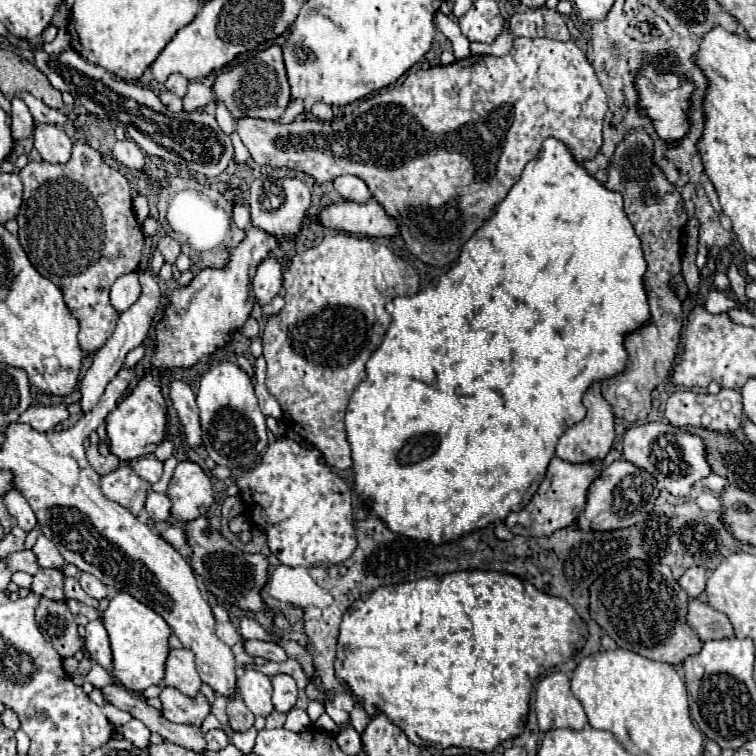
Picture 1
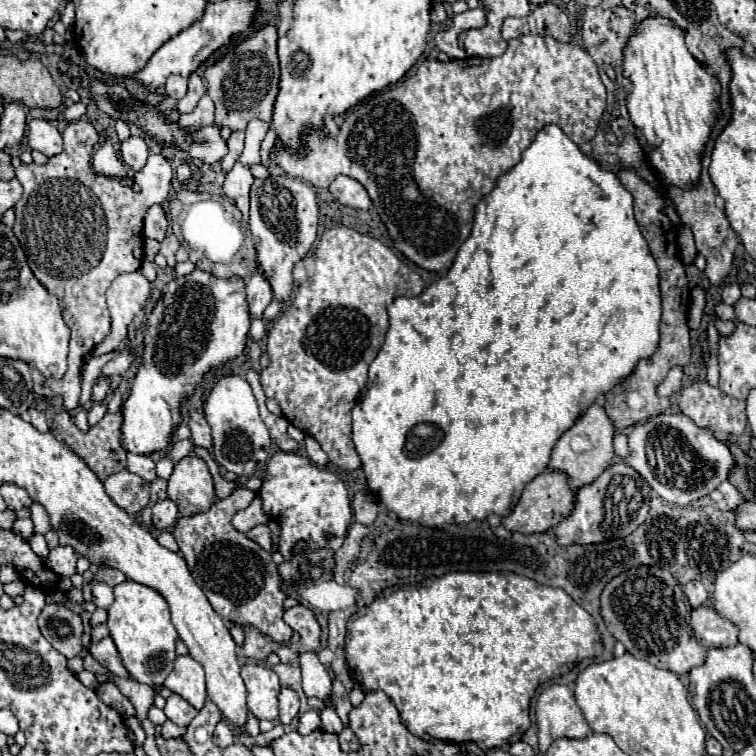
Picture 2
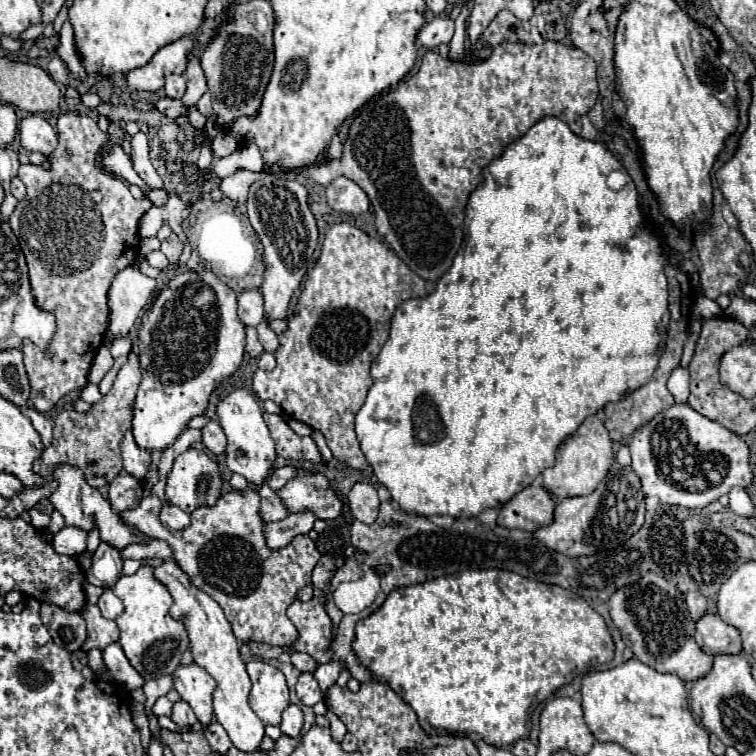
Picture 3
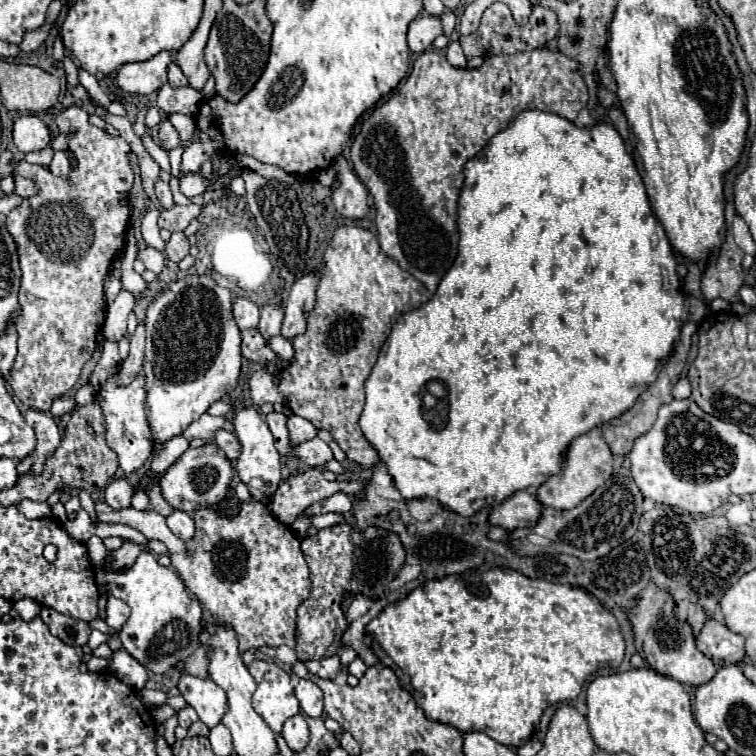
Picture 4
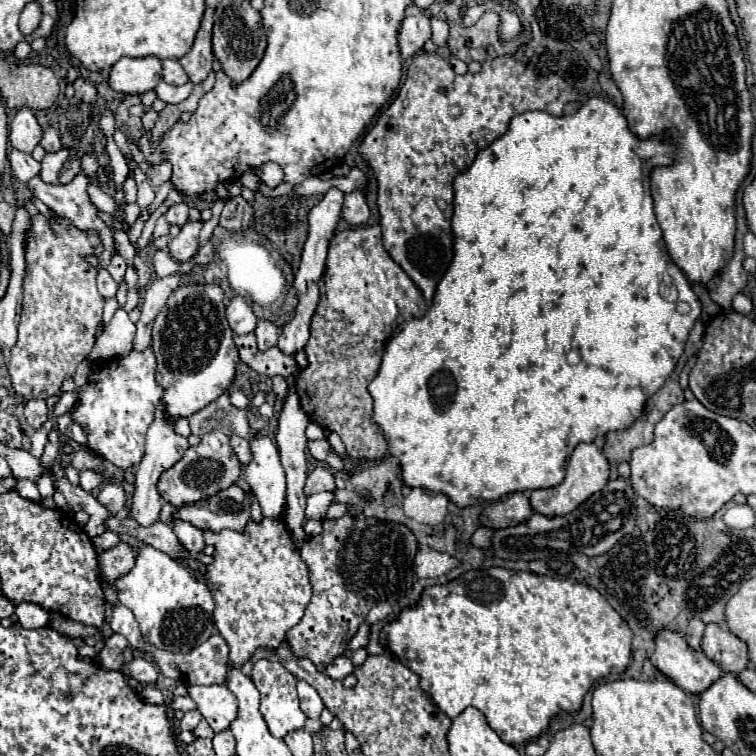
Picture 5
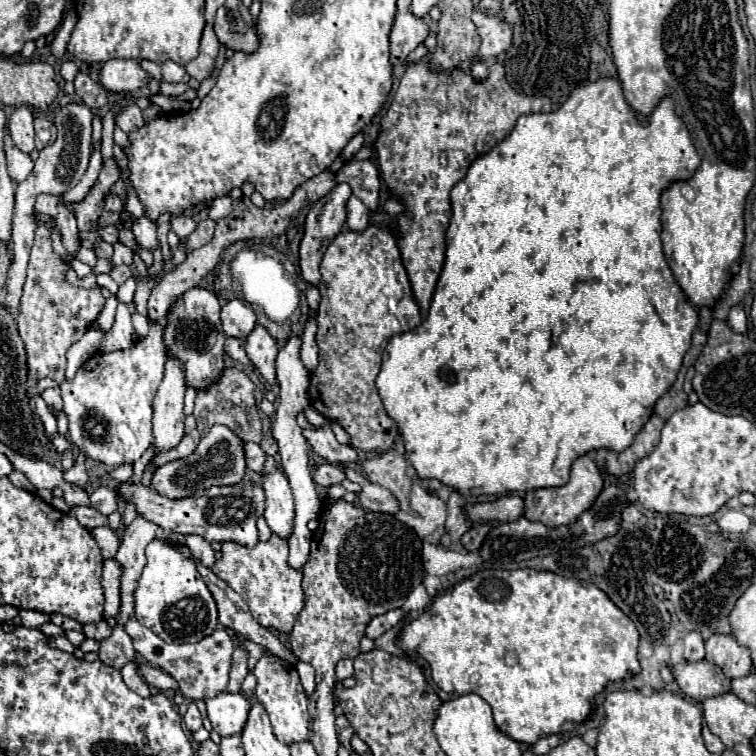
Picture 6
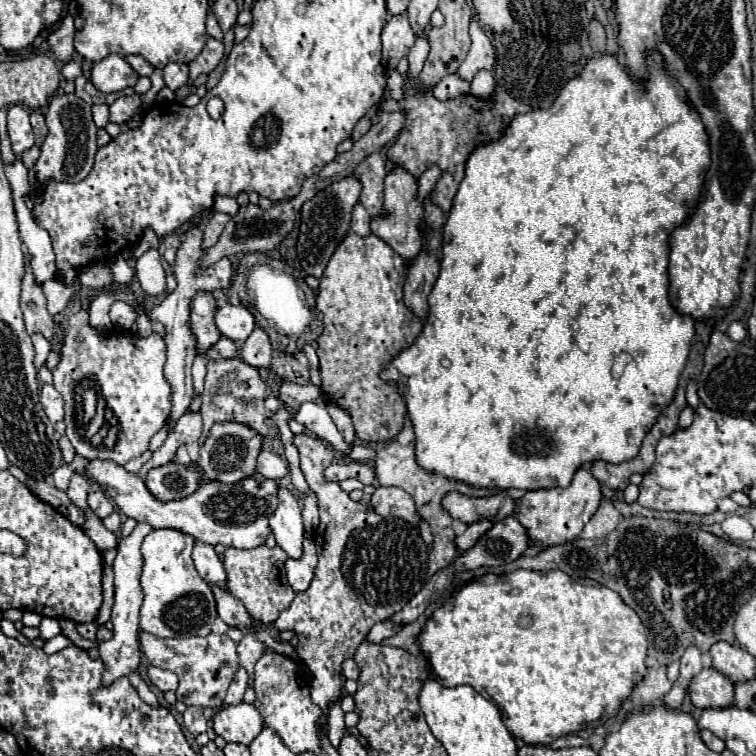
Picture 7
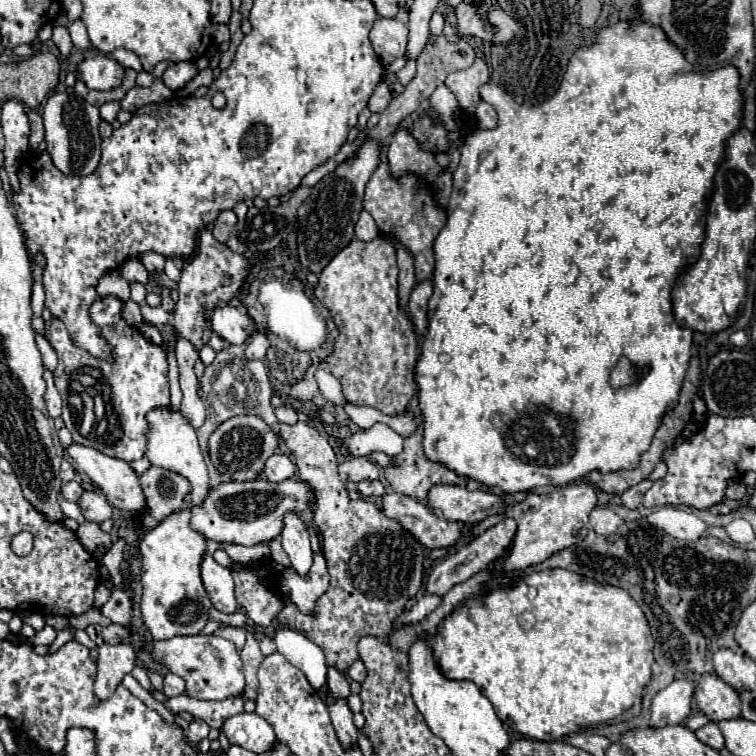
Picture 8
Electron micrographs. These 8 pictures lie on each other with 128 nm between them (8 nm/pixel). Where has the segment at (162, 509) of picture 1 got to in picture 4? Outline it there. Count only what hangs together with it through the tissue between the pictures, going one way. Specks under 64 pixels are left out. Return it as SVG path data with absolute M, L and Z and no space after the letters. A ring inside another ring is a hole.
M176 510L176 512L172 512L172 514L166 518L166 522L168 522L170 530L172 530L180 540L188 542L188 540L194 538L194 530L196 530L196 528L194 528L194 520L192 520L192 516L190 516L188 512Z

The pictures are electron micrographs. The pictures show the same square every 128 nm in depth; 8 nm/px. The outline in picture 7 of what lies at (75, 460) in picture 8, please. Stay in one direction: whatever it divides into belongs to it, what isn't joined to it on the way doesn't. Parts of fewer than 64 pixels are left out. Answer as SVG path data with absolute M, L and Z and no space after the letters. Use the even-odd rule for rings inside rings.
M90 460L86 466L86 476L96 480L126 516L138 522L148 522L152 528L182 530L184 534L194 536L198 542L212 546L224 544L232 548L256 548L264 544L272 532L268 520L278 508L278 482L260 476L248 476L236 484L210 482L200 486L194 494L172 502L156 500L138 474L124 470L124 466L116 464L114 460Z

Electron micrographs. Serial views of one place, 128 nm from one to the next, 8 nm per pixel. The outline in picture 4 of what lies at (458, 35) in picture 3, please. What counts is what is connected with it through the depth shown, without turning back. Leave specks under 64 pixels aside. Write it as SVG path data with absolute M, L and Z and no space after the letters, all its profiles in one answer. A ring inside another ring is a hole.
M452 40L446 48L446 58L450 64L454 64L456 68L464 68L466 66L466 58L464 58L464 52L460 48L460 44L456 40Z

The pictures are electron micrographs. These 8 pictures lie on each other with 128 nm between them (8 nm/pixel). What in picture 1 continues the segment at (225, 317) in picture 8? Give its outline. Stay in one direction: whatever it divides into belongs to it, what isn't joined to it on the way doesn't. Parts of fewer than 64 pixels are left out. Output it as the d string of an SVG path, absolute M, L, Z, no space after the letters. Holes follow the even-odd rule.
M266 258L252 280L252 294L260 306L272 302L282 288L282 262L278 258Z

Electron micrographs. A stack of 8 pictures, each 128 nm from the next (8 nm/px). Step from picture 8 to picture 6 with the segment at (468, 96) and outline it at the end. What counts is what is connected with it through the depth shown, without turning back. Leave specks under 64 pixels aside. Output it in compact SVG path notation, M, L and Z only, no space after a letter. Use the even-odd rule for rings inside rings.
M474 12L472 14L472 22L480 34L480 48L474 56L476 62L492 62L500 52L508 50L512 44L512 30L510 26L496 18L496 16L488 16L482 12Z

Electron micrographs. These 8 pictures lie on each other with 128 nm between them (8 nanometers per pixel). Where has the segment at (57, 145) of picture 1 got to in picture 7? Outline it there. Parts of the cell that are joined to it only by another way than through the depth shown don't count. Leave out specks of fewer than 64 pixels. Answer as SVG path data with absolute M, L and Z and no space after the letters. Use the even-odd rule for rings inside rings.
M16 104L8 110L8 136L12 142L14 154L22 154L34 144L34 134L32 134L28 114L30 114L28 108L24 108L20 104Z

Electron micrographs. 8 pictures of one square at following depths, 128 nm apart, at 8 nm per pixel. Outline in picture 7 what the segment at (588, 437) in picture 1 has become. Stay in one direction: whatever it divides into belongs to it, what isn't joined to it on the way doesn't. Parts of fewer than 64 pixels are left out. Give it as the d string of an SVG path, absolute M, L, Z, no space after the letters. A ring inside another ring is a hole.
M580 468L568 488L548 488L548 490L526 492L516 502L514 516L526 528L530 546L546 548L546 546L552 546L552 544L564 544L564 542L578 538L584 524L598 510L600 498L602 498L602 494L600 494L598 480L588 470Z

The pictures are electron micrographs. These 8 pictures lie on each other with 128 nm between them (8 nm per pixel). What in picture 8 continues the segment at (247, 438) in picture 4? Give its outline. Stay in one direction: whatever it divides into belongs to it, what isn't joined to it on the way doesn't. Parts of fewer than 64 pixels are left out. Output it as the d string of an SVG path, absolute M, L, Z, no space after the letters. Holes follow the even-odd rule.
M294 512L286 514L284 518L284 530L282 530L282 546L286 554L290 556L292 568L306 578L314 560L314 552L310 548L310 538L306 532L304 522Z

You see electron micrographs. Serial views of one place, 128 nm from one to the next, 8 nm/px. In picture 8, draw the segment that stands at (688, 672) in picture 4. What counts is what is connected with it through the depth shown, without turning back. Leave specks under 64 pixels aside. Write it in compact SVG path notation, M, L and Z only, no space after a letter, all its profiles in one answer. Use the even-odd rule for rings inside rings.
M704 674L694 688L696 706L712 722L740 718L742 702L734 688L722 682L716 674Z

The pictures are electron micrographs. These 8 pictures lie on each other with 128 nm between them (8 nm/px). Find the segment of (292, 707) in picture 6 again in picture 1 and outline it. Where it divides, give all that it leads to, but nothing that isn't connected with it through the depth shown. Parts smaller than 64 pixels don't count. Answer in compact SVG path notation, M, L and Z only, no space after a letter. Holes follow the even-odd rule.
M248 668L240 678L238 678L238 692L242 700L246 702L248 710L254 712L256 716L268 716L274 706L272 706L272 678Z

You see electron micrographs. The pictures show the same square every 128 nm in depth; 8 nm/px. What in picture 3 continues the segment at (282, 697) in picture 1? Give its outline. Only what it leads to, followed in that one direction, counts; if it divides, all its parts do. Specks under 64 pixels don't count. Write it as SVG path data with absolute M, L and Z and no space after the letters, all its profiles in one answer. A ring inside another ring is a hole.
M288 706L282 714L282 724L280 724L280 730L290 736L290 738L298 738L300 736L300 730L302 730L302 724L304 724L304 714L298 706Z

